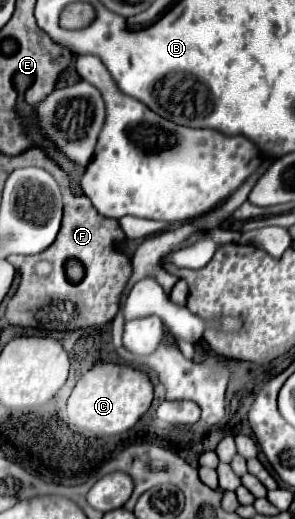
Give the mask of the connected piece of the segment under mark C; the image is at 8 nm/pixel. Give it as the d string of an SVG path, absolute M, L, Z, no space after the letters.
M99 363L83 373L67 401L69 423L95 435L119 435L129 431L153 401L153 383L147 373L129 365Z

